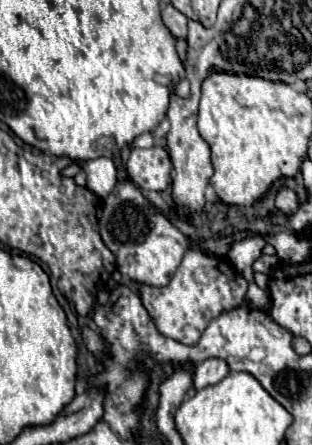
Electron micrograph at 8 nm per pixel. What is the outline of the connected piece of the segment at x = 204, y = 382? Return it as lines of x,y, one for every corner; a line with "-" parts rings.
206,359
200,363
200,371
194,375
194,389
204,389
210,385
216,385
220,379
228,375
228,365
222,359

